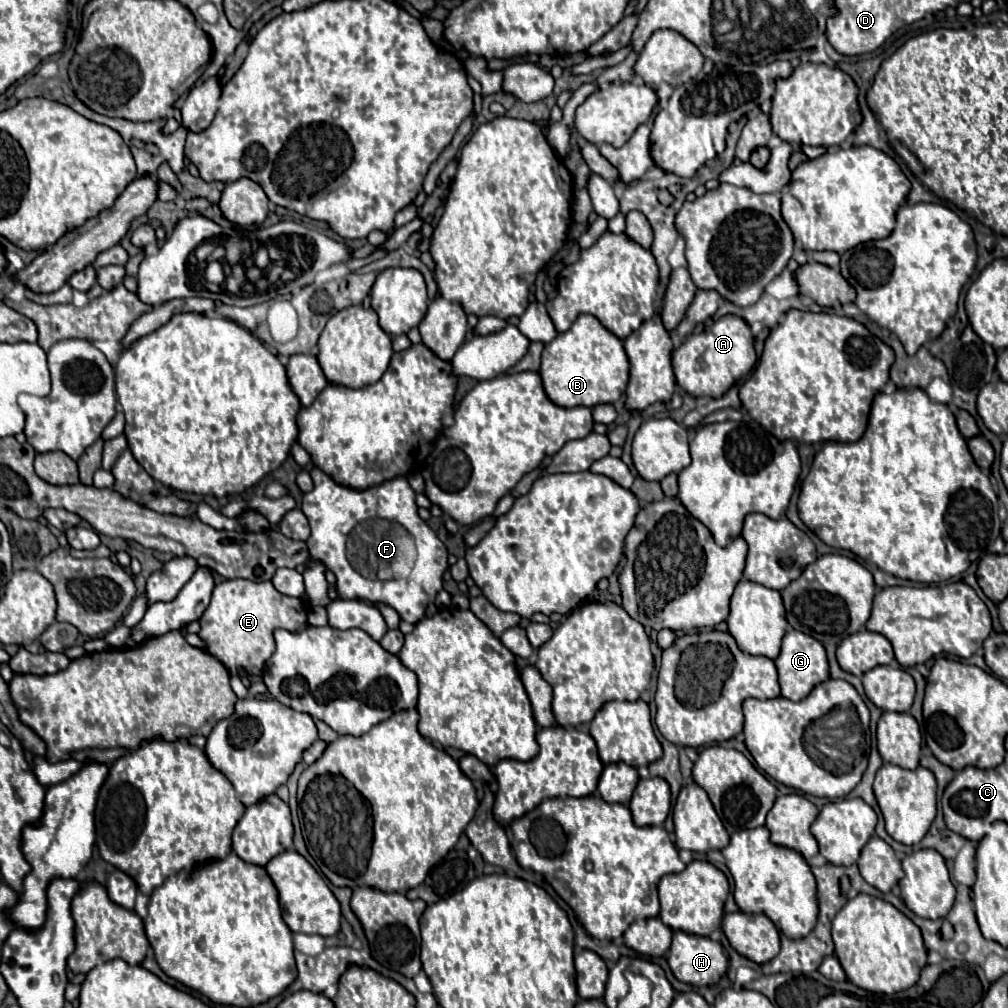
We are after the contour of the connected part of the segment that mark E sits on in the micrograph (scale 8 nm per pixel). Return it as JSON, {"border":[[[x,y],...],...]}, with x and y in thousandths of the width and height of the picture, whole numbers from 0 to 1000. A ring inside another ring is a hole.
{"border":[[[224,575],[216,579],[210,587],[210,595],[196,615],[200,625],[198,631],[206,639],[206,647],[214,651],[230,669],[238,663],[250,669],[260,669],[264,655],[272,649],[270,627],[282,623],[288,627],[298,627],[306,621],[304,617],[306,599],[298,593],[278,589],[270,577],[248,577],[248,575]]]}

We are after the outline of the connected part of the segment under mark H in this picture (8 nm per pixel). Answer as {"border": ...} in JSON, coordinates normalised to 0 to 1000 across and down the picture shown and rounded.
{"border":[[[671,923],[663,944],[663,958],[675,974],[700,978],[710,976],[720,966],[722,950],[714,935]]]}

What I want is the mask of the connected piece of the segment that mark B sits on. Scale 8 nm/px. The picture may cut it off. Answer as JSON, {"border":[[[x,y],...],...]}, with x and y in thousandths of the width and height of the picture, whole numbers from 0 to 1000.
{"border":[[[575,312],[565,327],[556,329],[540,343],[536,373],[550,401],[558,405],[587,405],[591,401],[607,401],[617,393],[625,375],[625,359],[613,333],[609,333],[591,313]]]}

